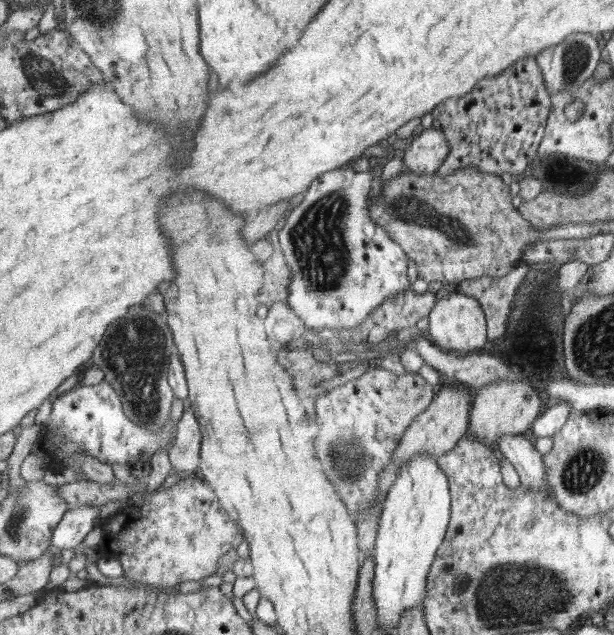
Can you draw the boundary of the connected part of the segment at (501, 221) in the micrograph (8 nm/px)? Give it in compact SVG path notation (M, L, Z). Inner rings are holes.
M471 164L444 178L437 174L425 175L405 170L395 179L381 184L381 187L381 194L371 198L371 220L402 245L410 259L416 263L418 279L428 283L440 281L442 284L459 285L465 279L505 277L525 257L527 247L542 241L577 239L585 235L585 228L578 224L547 225L547 228L532 225L519 209L515 209L511 187L501 176L484 172Z

